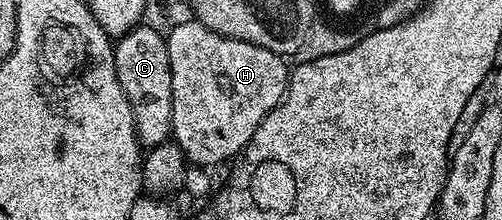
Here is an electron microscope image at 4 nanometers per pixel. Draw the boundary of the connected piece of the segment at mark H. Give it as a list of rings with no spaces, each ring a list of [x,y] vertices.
[[[196,20],[173,27],[166,37],[173,87],[172,139],[190,165],[222,165],[242,153],[260,122],[286,95],[286,59],[278,52],[217,34]]]

